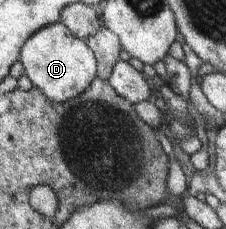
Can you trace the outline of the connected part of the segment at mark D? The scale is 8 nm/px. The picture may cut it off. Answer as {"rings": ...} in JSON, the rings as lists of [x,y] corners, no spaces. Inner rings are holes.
{"rings":[[[59,22],[34,32],[21,47],[18,61],[23,64],[24,74],[31,80],[33,87],[39,88],[53,102],[63,103],[83,94],[97,77],[97,62],[93,51],[84,40],[73,36],[73,33],[64,24]]]}

